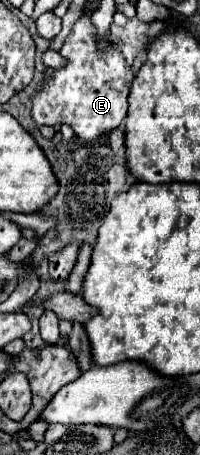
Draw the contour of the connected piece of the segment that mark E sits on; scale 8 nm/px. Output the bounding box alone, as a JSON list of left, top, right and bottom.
[32,18,134,144]

